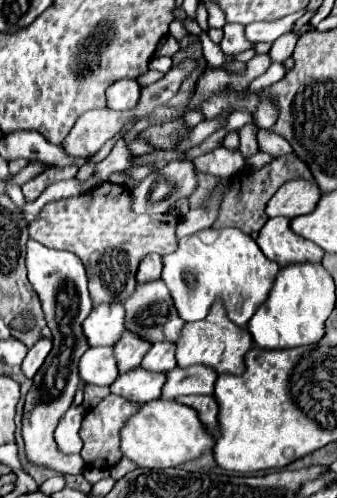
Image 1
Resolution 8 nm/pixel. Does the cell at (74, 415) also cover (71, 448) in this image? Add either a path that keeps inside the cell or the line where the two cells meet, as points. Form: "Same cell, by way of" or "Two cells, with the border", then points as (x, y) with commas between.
Same cell, by way of (67, 420)

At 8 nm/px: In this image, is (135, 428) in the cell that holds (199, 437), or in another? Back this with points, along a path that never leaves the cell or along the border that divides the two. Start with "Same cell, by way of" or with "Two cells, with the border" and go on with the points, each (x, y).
Same cell, by way of (197, 444)

